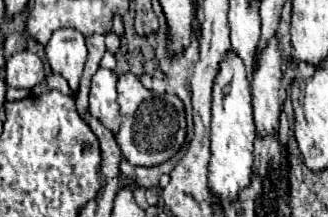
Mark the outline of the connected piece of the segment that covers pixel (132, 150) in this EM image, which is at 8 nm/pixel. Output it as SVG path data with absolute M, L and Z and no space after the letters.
M127 73L119 77L117 83L117 101L121 107L121 127L115 133L117 145L123 151L123 157L131 165L159 165L167 159L171 159L185 139L185 109L179 97L175 95L157 95L153 91L147 91L141 81Z

